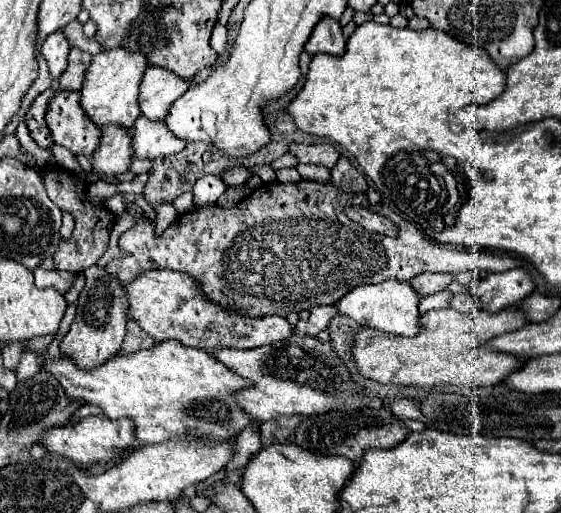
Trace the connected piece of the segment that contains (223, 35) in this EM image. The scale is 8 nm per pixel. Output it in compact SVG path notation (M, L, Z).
M216 25L214 31L212 31L210 45L212 45L212 49L218 55L222 55L226 51L226 41L228 41L228 29L226 29L226 25Z

